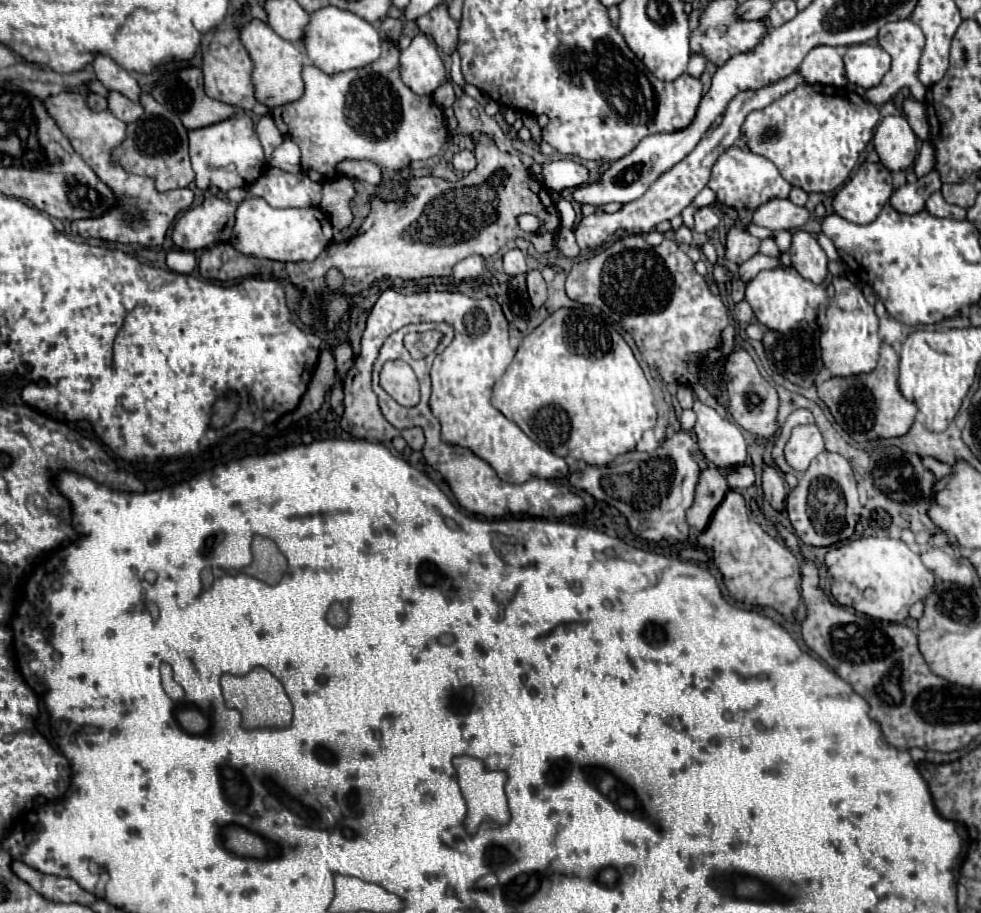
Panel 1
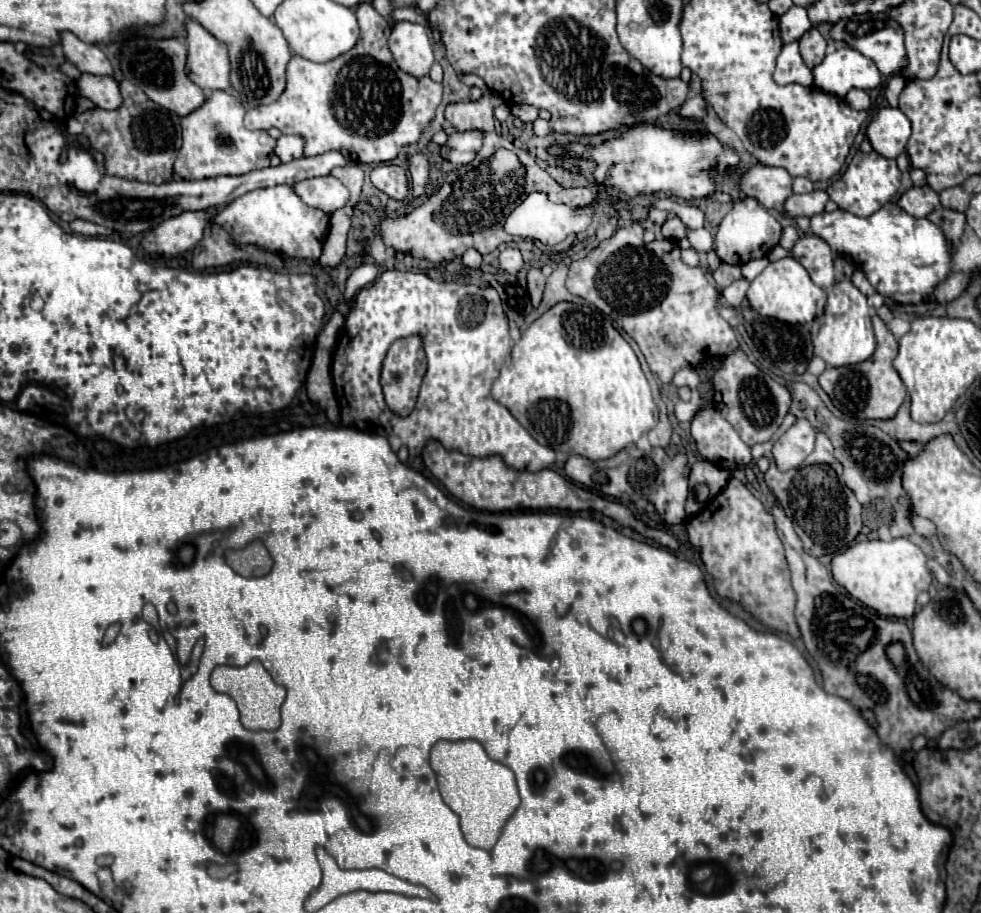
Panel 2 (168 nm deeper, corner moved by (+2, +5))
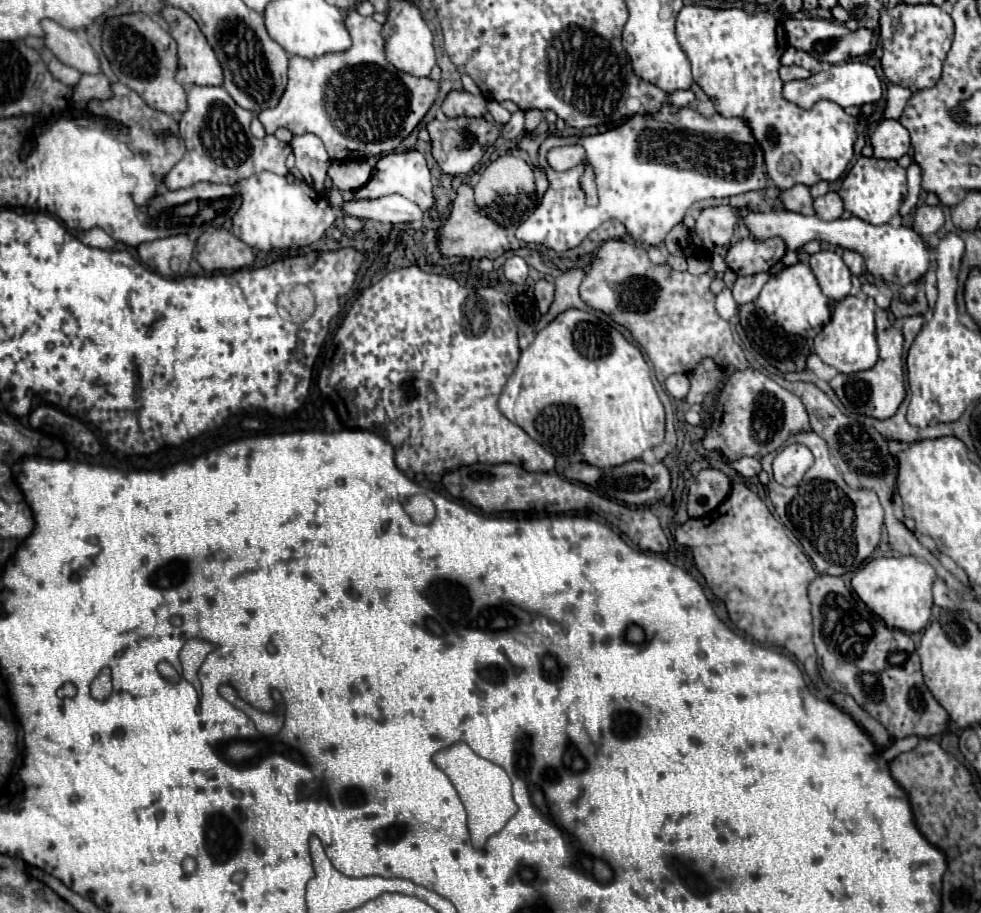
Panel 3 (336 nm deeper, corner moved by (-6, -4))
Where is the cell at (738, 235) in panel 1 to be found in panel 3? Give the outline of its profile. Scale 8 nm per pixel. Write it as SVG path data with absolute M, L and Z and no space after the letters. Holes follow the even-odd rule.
M746 237L728 249L726 263L736 275L756 275L774 267L784 253L786 243L780 237L766 241L754 241L752 237Z

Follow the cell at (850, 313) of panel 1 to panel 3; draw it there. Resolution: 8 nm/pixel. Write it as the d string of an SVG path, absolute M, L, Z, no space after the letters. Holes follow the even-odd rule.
M852 295L838 301L832 311L832 319L814 337L814 353L840 373L856 373L874 367L874 363L878 361L878 345L872 305L864 297Z

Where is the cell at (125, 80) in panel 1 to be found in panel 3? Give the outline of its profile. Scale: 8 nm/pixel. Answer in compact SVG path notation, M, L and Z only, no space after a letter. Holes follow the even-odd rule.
M44 19L40 23L44 29L44 45L66 65L78 69L80 73L98 73L98 57L90 43L86 41L86 35L82 31L68 31L66 27L60 27L52 19Z

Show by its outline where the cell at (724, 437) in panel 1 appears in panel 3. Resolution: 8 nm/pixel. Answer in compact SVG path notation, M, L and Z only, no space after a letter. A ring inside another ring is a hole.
M742 457L742 459L738 459L738 461L728 461L728 459L724 459L730 467L734 467L742 477L756 477L760 471L762 471L762 467L760 467L760 461L758 459L754 459L754 457Z

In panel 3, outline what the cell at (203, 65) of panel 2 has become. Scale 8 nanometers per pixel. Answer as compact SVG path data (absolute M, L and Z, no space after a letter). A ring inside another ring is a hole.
M164 3L162 11L158 13L158 17L162 19L162 23L168 27L168 33L172 35L172 39L176 39L178 45L178 69L176 69L176 81L180 85L222 85L222 69L220 63L212 51L212 47L208 45L206 37L202 35L200 27L196 25L196 21L182 11L180 7L172 7L170 3Z

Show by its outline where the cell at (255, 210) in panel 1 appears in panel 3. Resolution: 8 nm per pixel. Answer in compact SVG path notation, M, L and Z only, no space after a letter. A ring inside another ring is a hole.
M262 171L248 179L236 181L236 187L242 195L242 205L232 219L232 233L242 243L254 249L272 251L310 245L334 225L334 209L328 205L326 199L318 199L314 187L310 187L304 179L288 181L286 177Z

